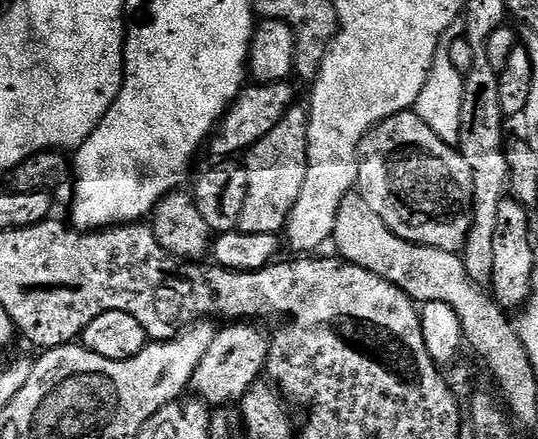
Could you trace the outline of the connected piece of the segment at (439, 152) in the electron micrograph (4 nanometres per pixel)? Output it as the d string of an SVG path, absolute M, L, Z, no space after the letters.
M413 110L380 121L360 142L356 192L368 202L368 206L372 206L372 214L380 214L386 225L408 242L445 252L458 252L466 244L474 217L472 169L468 162L464 162L457 147L436 138L434 131Z

